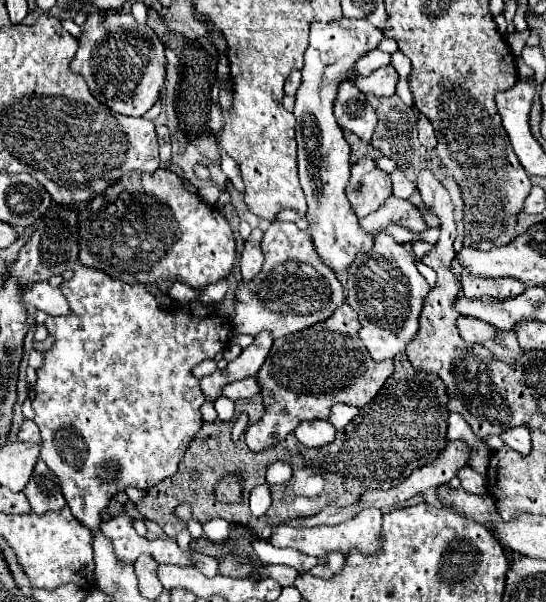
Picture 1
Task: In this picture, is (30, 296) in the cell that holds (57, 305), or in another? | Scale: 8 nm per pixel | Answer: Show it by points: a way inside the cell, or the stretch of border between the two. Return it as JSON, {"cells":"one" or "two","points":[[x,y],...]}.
{"cells":"one","points":[[43,303]]}

